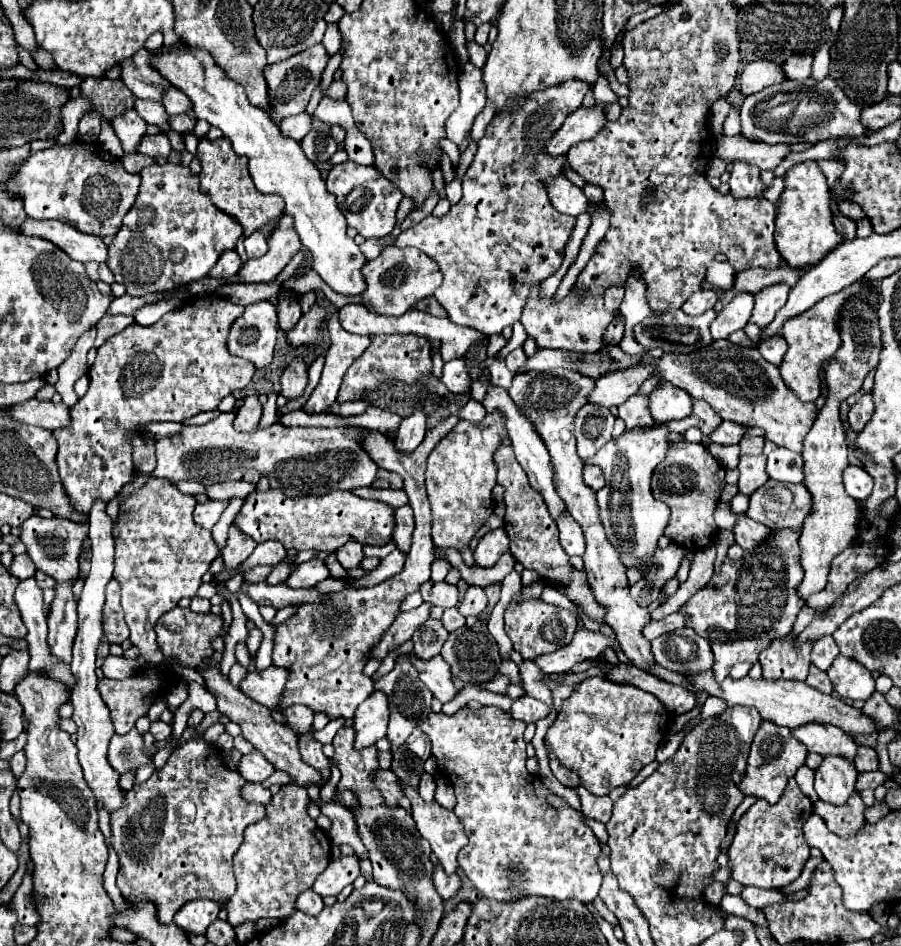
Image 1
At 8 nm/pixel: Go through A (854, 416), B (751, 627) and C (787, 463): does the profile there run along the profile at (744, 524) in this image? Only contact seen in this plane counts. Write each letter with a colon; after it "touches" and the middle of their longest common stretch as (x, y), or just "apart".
A: apart
B: touches (759, 543)
C: apart

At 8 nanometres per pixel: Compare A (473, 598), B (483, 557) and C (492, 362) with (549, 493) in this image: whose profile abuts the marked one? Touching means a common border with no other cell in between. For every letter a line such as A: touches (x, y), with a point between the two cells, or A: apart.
A: apart
B: apart
C: touches (498, 386)

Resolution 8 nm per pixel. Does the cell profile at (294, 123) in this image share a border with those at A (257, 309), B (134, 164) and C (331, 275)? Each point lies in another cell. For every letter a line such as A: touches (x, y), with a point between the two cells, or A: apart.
A: apart
B: apart
C: touches (286, 135)

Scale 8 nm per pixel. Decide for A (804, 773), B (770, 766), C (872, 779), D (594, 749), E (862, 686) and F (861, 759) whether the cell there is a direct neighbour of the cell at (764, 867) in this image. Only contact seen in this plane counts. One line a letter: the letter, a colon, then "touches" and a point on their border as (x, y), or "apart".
A: touches (801, 790)
B: touches (780, 796)
C: apart
D: apart
E: apart
F: apart

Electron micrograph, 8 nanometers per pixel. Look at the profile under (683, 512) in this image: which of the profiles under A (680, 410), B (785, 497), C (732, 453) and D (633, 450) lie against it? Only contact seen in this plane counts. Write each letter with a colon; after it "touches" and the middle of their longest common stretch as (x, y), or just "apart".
A: apart
B: apart
C: touches (715, 458)
D: touches (654, 496)

